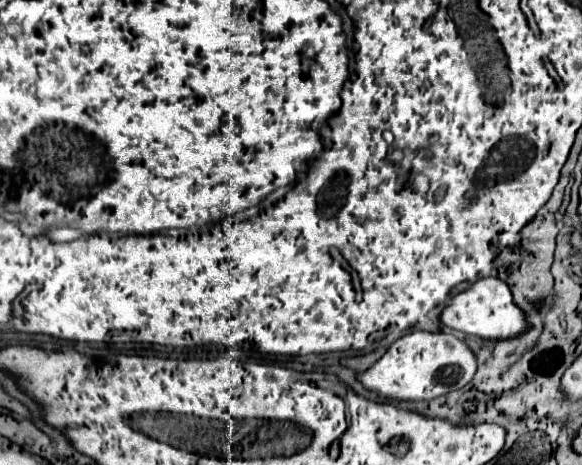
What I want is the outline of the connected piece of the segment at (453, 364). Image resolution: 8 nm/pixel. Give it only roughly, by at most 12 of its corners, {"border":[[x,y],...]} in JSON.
{"border":[[447,333],[397,339],[361,383],[421,401],[471,383],[477,357]]}

